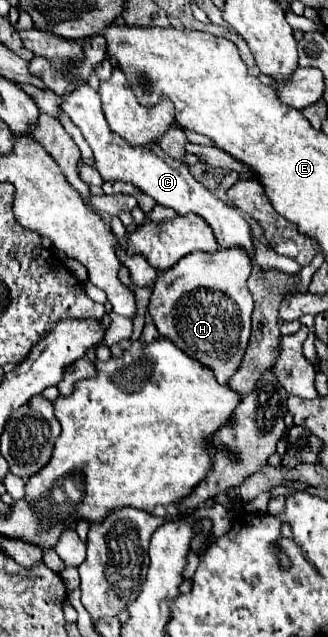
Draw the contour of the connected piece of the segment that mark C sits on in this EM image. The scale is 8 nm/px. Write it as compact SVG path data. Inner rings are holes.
M89 84L71 92L67 102L63 104L63 112L71 118L71 122L75 126L81 128L85 140L89 142L89 146L93 150L95 164L97 164L97 170L103 180L129 182L129 184L137 186L139 190L143 190L147 196L151 196L157 204L173 208L179 216L189 216L189 214L201 216L211 226L219 248L223 248L223 250L241 248L247 252L247 256L251 260L255 260L255 244L253 244L249 224L245 222L243 214L237 208L233 208L231 204L225 204L223 200L213 196L203 184L199 184L189 174L189 166L198 162L196 155L187 153L183 160L173 160L159 148L159 144L149 146L147 150L135 150L133 146L127 146L127 142L123 142L123 138L115 138L115 134L111 134L111 130L107 130L99 94Z

